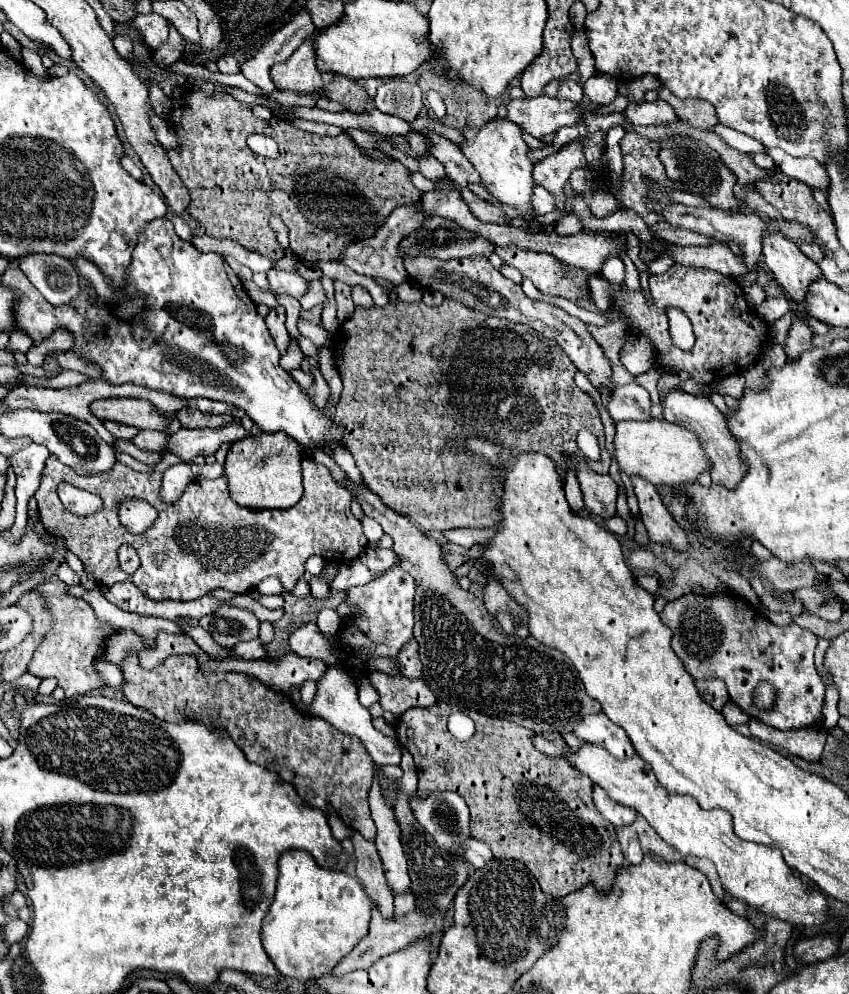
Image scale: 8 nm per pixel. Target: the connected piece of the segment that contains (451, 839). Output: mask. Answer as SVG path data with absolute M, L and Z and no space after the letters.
M443 791L443 793L429 795L427 799L419 799L417 795L413 795L411 807L413 807L413 813L415 813L417 821L425 827L427 833L431 833L435 837L437 845L443 847L445 851L451 851L451 853L457 855L459 845L469 837L469 809L467 809L467 803L457 793Z

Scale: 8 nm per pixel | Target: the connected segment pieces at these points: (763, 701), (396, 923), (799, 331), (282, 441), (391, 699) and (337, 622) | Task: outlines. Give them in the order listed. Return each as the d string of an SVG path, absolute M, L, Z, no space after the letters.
M761 683L755 691L755 705L761 709L769 709L773 703L773 687L769 687L769 683Z
M377 905L373 907L373 919L371 919L371 929L369 933L363 937L361 943L357 943L357 947L333 969L333 975L335 977L343 977L351 971L357 971L357 969L363 969L363 967L371 967L377 959L385 957L385 955L391 955L391 953L397 953L401 949L405 949L407 945L415 943L419 937L423 937L425 933L441 933L445 927L445 919L441 915L437 917L425 917L425 913L417 913L417 911L411 911L409 915L405 915L403 919L385 919L383 915L379 915L379 909Z
M793 321L793 327L789 331L785 349L787 349L789 359L795 359L801 351L811 349L811 329L801 321Z
M261 433L235 441L225 459L225 477L235 503L249 509L289 509L303 495L301 445L285 433Z
M371 671L369 681L379 693L379 705L383 711L389 711L395 717L403 715L411 707L429 707L437 703L435 693L421 679L411 681L403 675L389 677L385 673Z
M325 607L325 609L321 609L321 611L319 611L317 627L319 627L319 631L321 631L323 635L327 635L327 637L335 637L335 635L339 633L341 625L343 625L343 619L337 615L337 611L335 611L335 609Z

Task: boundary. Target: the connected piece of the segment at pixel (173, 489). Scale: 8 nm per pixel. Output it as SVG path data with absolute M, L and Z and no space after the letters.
M179 463L179 465L171 465L165 473L163 473L163 485L161 485L161 501L165 503L173 503L177 497L183 495L185 485L193 481L193 473L189 469L187 463Z

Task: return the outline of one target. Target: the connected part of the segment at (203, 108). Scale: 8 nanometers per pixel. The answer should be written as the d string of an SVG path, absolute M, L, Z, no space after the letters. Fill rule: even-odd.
M185 87L185 93L173 97L171 117L177 117L173 131L179 139L179 147L165 149L165 153L177 175L189 189L191 203L187 207L187 213L205 225L209 237L235 239L249 251L253 249L255 253L261 253L275 261L285 255L285 249L279 247L275 235L269 229L267 221L273 213L281 215L281 219L289 227L289 249L297 257L315 263L321 259L337 259L349 243L371 237L397 205L407 205L421 199L421 191L411 185L409 171L399 161L371 161L369 157L361 155L355 149L353 139L343 133L337 137L319 137L297 129L295 125L291 125L291 121L285 119L263 121L253 115L247 103L237 101L233 95L227 93L205 95L203 91ZM251 133L263 133L273 137L279 145L279 157L265 159L253 153L245 143Z

